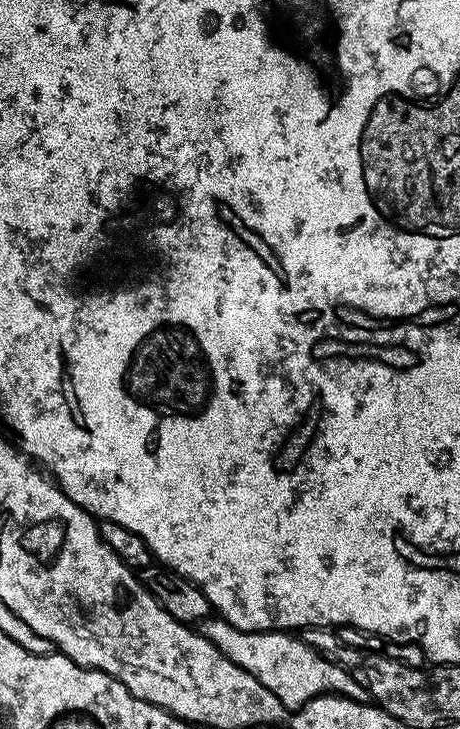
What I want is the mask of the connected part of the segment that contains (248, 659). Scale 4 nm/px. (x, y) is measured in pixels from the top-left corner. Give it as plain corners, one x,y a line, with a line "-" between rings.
209,618
199,625
198,631
201,636
208,639
234,666
242,666
270,694
278,694
278,698
290,710
301,708
309,704
316,696
345,696
351,700
357,700
359,704
369,703
370,697
364,685
356,680
355,675
341,664
334,663
321,652
315,652
303,639
294,637
287,631
278,632
247,632
241,628
235,628
230,622
219,618

